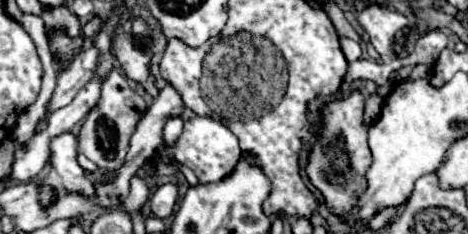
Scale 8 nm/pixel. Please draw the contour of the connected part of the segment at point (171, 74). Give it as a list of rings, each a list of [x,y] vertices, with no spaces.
[[[171,40],[167,52],[161,60],[161,76],[177,88],[185,106],[189,106],[199,116],[213,116],[205,100],[201,98],[199,78],[201,78],[201,62],[211,46],[189,48],[179,40]]]

